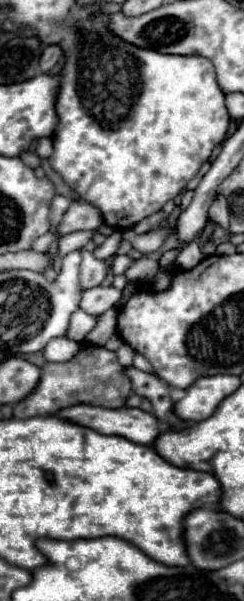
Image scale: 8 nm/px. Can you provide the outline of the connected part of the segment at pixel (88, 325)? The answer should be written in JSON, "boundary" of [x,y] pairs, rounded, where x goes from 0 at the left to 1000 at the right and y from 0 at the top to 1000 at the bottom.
{"boundary":[[[320,514],[295,527],[287,527],[287,541],[279,541],[279,554],[270,561],[295,567],[344,567],[344,561],[385,547],[393,541],[393,527],[344,521],[336,514]]]}

